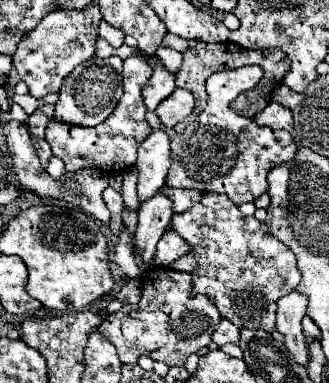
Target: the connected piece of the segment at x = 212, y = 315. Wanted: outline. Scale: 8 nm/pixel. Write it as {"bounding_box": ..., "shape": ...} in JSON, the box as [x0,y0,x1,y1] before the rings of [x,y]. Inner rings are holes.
{"bounding_box":[131,267,220,367],"shape":[[[150,267],[142,275],[142,285],[144,285],[142,299],[138,306],[131,306],[131,309],[158,309],[170,317],[170,329],[172,329],[170,341],[162,349],[148,353],[148,357],[156,361],[164,361],[170,367],[180,367],[186,363],[186,359],[192,353],[198,353],[202,347],[208,347],[208,343],[212,341],[212,333],[220,321],[220,313],[214,307],[214,303],[206,299],[206,295],[198,295],[192,291],[190,273],[182,273],[170,267],[168,269]]]}

